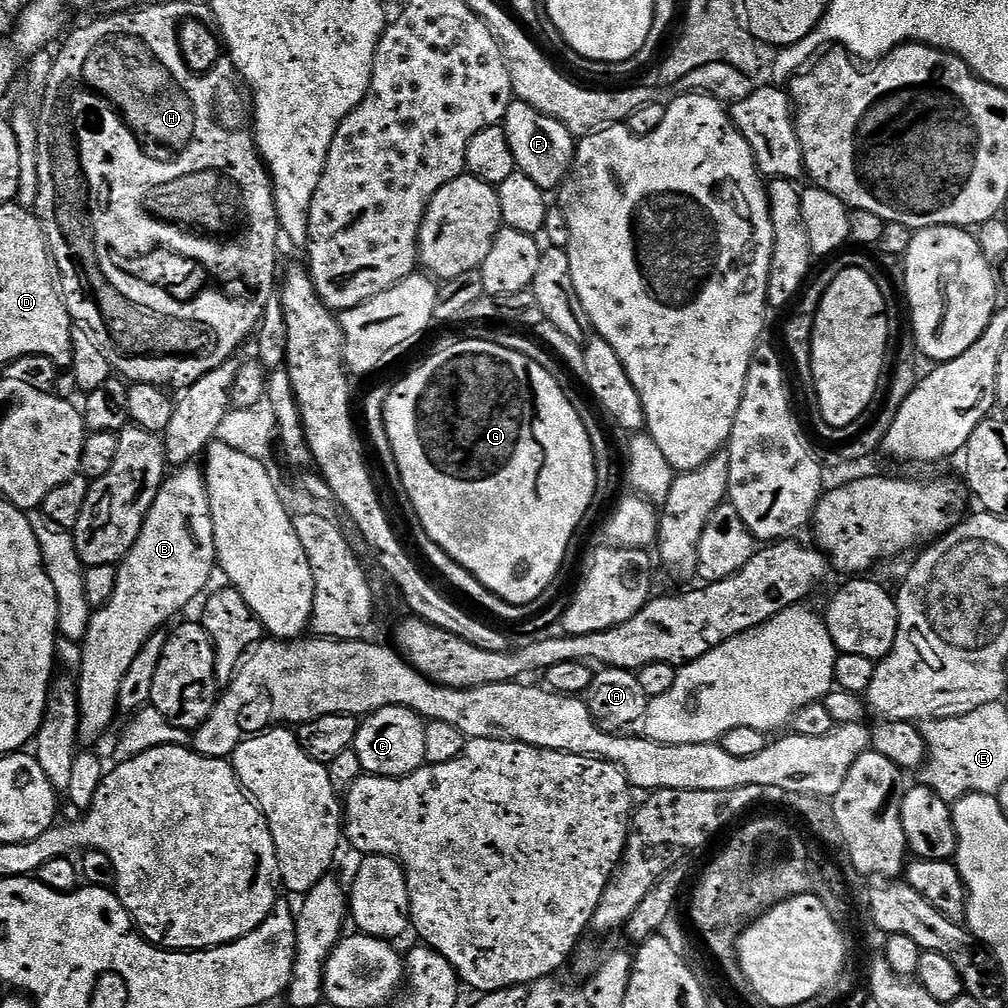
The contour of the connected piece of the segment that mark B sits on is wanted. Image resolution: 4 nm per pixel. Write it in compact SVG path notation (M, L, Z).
M180 466L176 472L167 477L144 519L142 530L129 550L127 556L120 561L116 573L114 594L110 594L110 602L106 606L95 609L92 621L82 641L84 649L80 652L80 680L75 681L78 698L78 734L79 743L84 746L96 746L108 732L108 727L116 720L116 712L120 708L118 690L122 690L122 678L126 678L126 670L138 658L138 650L154 633L161 631L167 620L175 621L180 611L203 590L212 576L212 568L217 567L216 543L214 542L214 522L210 514L208 487L204 481L204 473L196 466Z

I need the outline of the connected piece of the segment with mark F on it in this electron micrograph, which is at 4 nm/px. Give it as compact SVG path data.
M513 99L512 105L508 107L502 127L510 142L510 150L514 150L517 169L525 172L539 188L559 189L564 183L564 177L572 169L572 160L576 157L577 137L572 136L562 122L539 113L517 99Z

